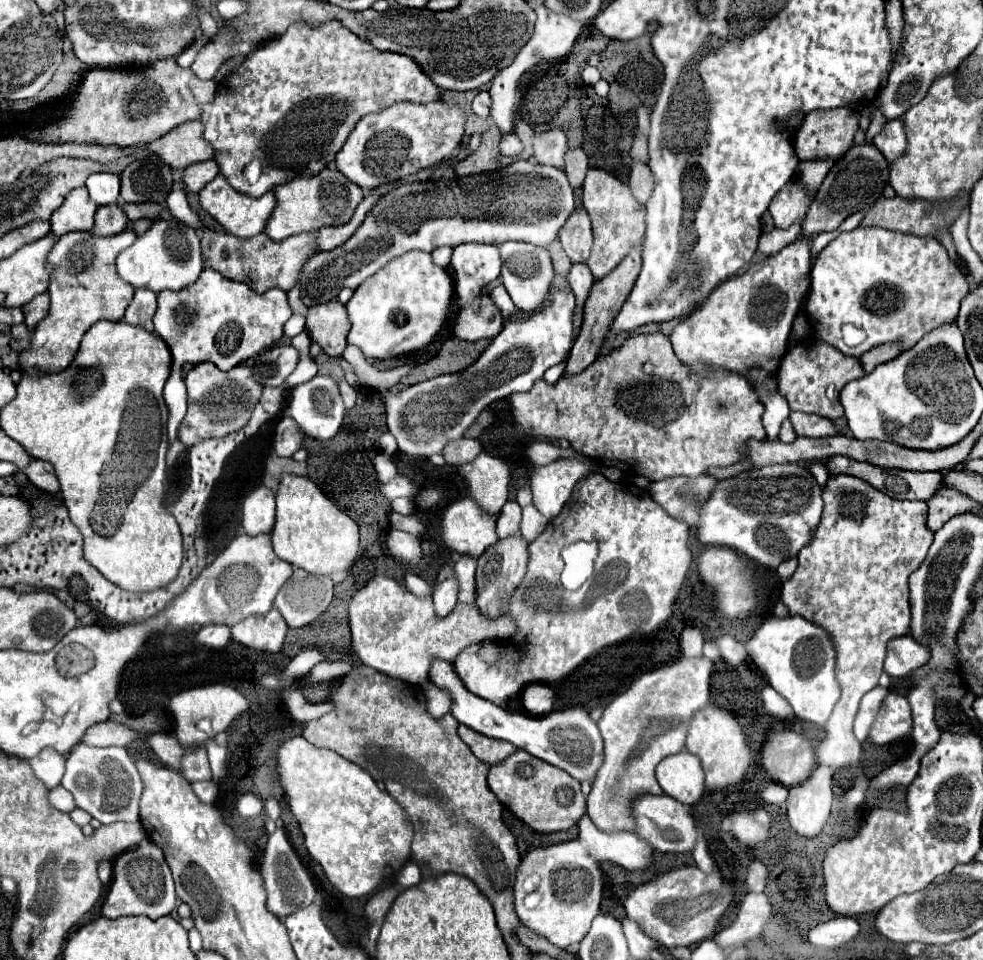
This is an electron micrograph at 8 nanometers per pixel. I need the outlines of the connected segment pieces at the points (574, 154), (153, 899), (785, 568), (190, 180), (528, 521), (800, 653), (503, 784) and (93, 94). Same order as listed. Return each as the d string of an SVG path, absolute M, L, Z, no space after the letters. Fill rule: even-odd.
M571 148L571 150L565 154L565 174L567 174L567 178L569 178L569 184L571 184L573 188L581 188L587 170L589 170L587 154L585 154L581 148Z
M143 840L137 848L119 854L113 860L113 880L107 888L105 902L101 906L103 918L119 918L119 916L149 916L157 920L161 916L171 914L175 908L175 884L171 878L171 870L165 864L161 848L157 848L151 840Z
M791 558L791 560L783 562L783 564L777 568L777 578L779 578L779 582L783 584L785 578L789 580L789 578L793 576L793 570L795 570L795 568L797 568L797 558Z
M205 160L201 164L193 164L185 168L183 182L191 192L199 192L203 186L207 186L215 176L219 174L219 166L215 160Z
M529 504L527 508L523 508L523 522L521 522L521 536L525 542L533 542L549 524L549 520L545 516L541 516L533 504Z
M769 616L747 642L747 652L775 692L789 702L797 718L817 726L827 724L839 698L839 686L833 674L835 650L829 636L825 636L825 630L801 616L787 616L783 620Z
M517 750L505 762L491 766L487 782L503 806L507 806L519 820L541 834L569 830L587 812L587 800L581 792L579 780L523 750Z
M175 58L157 60L137 70L95 68L83 74L79 92L65 118L43 128L43 142L85 142L115 146L145 146L175 126L199 120L203 104L213 102L217 84L199 80L189 68L179 70Z

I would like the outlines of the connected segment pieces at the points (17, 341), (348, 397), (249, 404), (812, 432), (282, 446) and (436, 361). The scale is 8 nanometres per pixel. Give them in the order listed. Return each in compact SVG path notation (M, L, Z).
M25 324L11 328L11 344L9 346L15 352L25 352L27 348L31 348L31 332L27 330Z
M339 380L339 388L341 388L341 396L343 396L343 402L345 402L347 412L353 410L355 400L357 400L357 392L355 392L355 390L345 382L345 380Z
M201 362L193 366L185 376L185 386L187 386L189 408L179 426L179 440L185 446L195 446L205 440L223 438L231 432L241 430L249 422L251 412L259 402L263 390L263 386L253 378L251 368L235 366L223 372L209 362Z
M791 412L789 422L793 424L793 430L797 436L835 436L843 434L839 428L831 424L831 420L815 416L815 414L805 414L805 412Z
M283 416L275 428L275 440L273 440L273 452L283 458L291 458L303 444L303 430L293 422L293 418Z
M449 338L439 352L433 356L433 360L427 360L425 364L429 366L429 372L419 372L417 374L417 382L425 380L425 378L433 378L445 372L459 372L465 370L467 366L471 366L481 350L485 350L485 346L489 344L489 340L479 340L479 342L463 342L459 338Z

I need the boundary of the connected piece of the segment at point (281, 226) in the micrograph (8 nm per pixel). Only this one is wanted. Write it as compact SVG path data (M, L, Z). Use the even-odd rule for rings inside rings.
M323 168L313 178L295 178L277 186L273 192L277 196L277 208L265 226L265 234L271 240L285 240L293 234L315 232L323 226L345 224L353 216L357 204L363 200L363 190L333 168Z

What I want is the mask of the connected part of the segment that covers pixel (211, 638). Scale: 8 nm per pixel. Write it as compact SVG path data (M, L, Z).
M203 626L195 636L195 642L207 648L223 648L229 640L231 630L227 626Z

